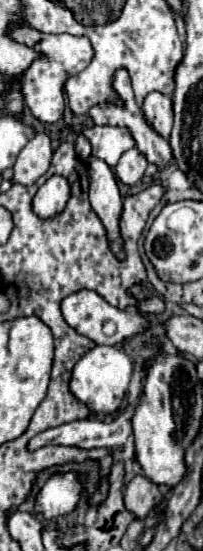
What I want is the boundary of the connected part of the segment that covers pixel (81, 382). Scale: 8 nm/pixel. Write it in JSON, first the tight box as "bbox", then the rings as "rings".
{"bbox":[71,346,133,414],"rings":[[[95,346],[89,350],[73,368],[71,392],[77,400],[85,402],[93,414],[113,414],[121,408],[129,380],[133,376],[133,366],[129,356],[115,346]]]}

